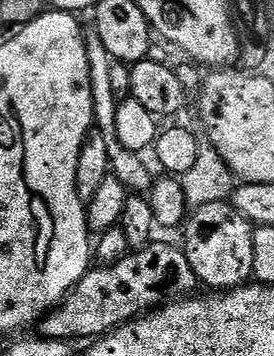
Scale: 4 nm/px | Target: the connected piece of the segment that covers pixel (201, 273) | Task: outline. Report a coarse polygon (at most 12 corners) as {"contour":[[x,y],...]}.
{"contour":[[225,202],[194,209],[185,256],[198,283],[253,278],[254,227]]}

